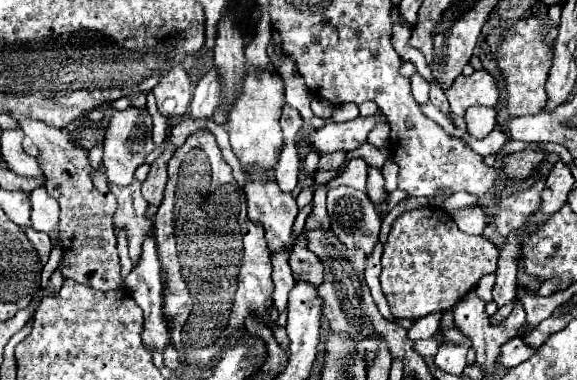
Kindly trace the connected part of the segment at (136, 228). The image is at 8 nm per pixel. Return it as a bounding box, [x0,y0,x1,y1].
[111,180,153,266]

